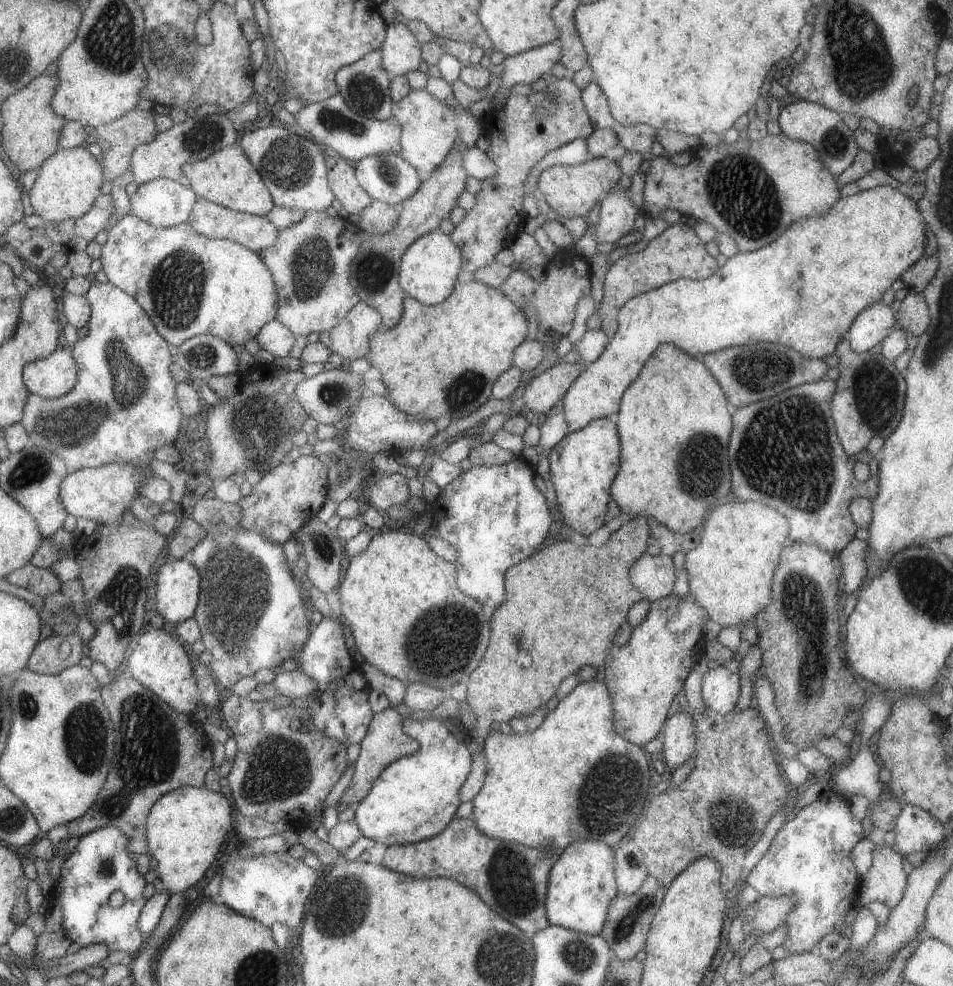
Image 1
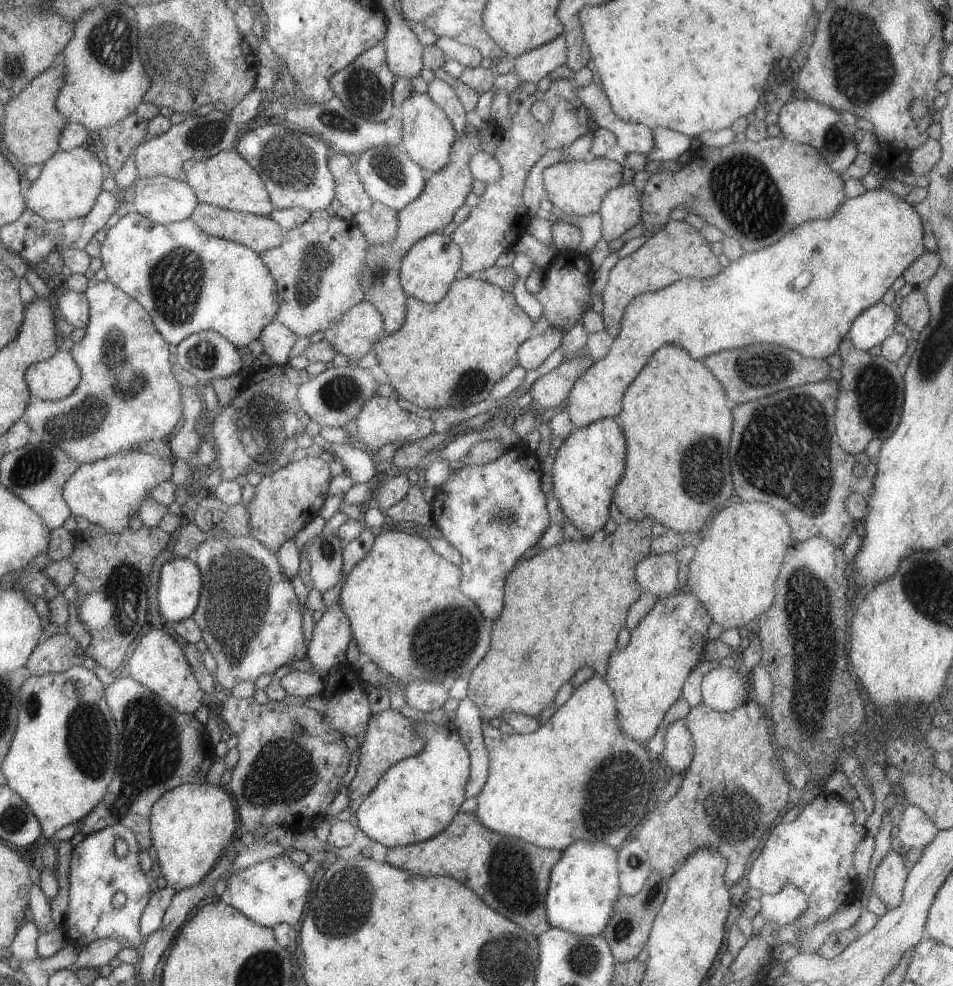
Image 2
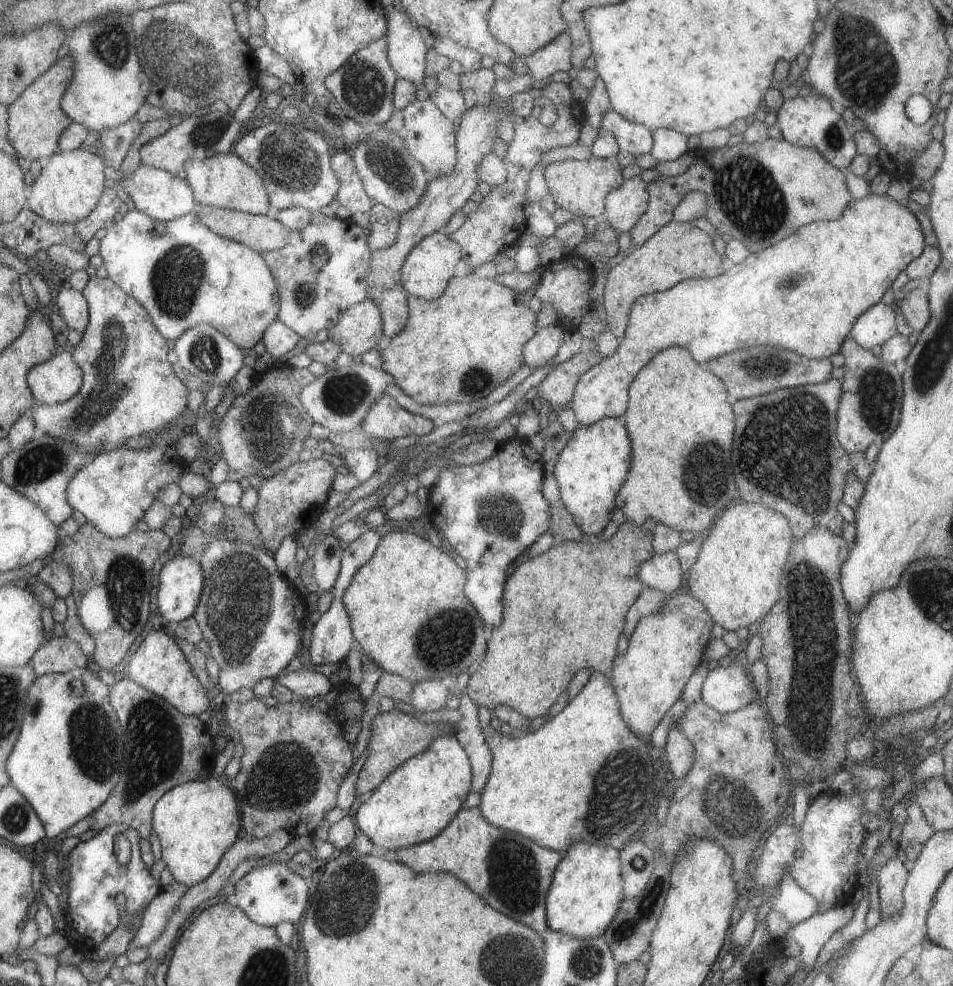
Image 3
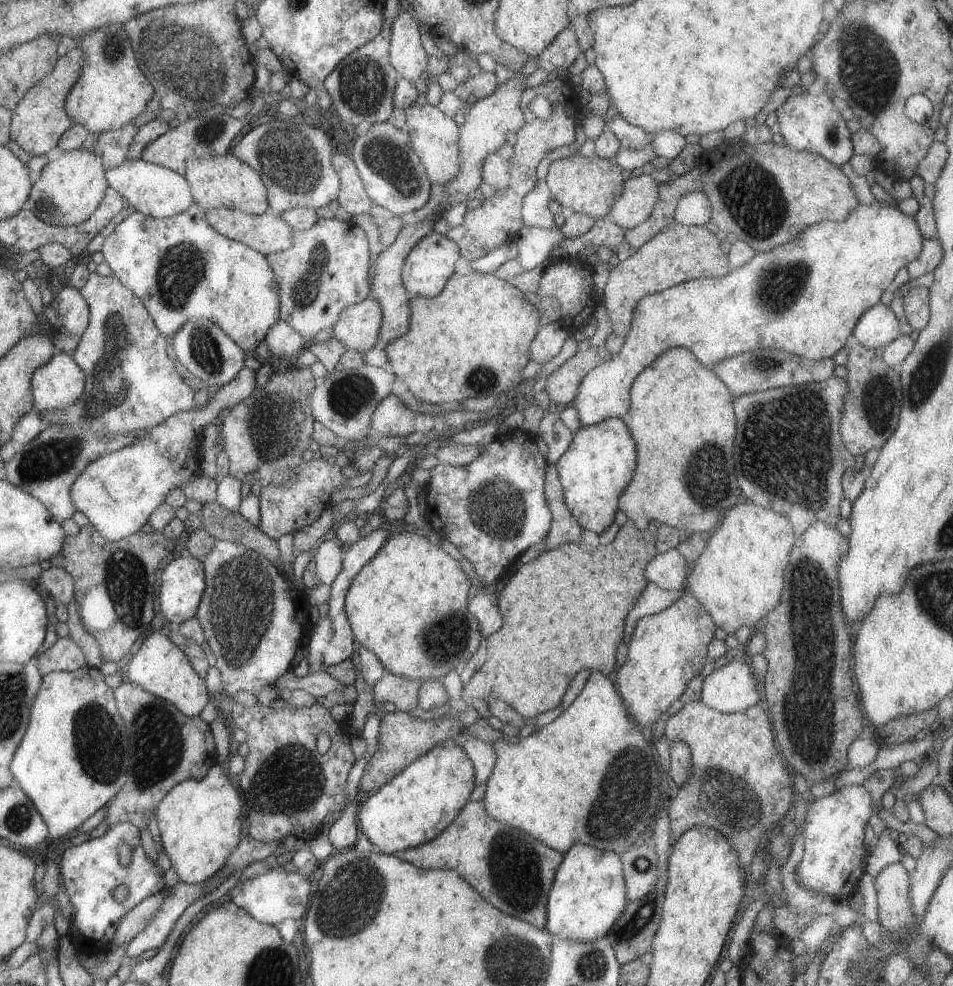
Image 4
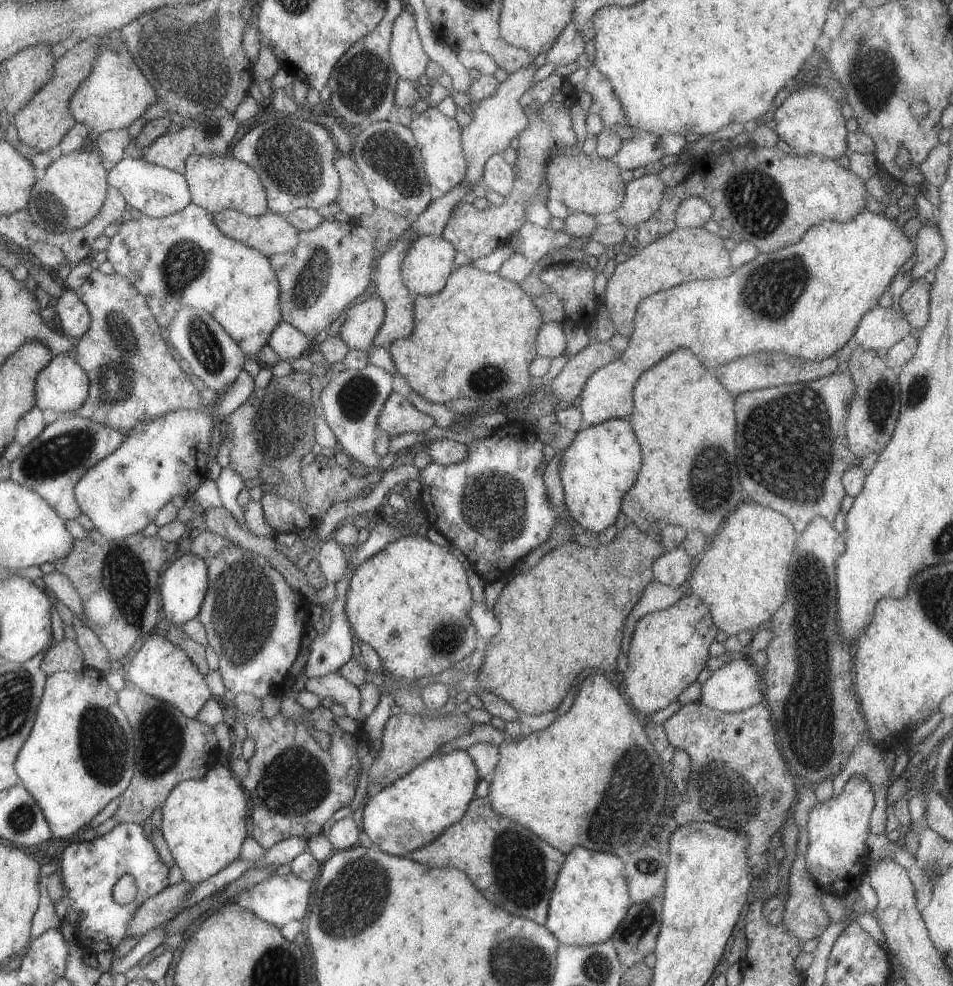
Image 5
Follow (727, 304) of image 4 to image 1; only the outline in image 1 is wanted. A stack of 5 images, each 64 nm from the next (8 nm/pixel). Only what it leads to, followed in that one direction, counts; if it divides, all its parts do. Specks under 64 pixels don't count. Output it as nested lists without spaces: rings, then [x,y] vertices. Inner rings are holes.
[[[889,185],[875,186],[868,190],[862,190],[847,196],[845,198],[839,198],[833,208],[827,212],[827,214],[820,217],[813,218],[799,218],[797,222],[793,222],[779,238],[775,238],[771,244],[767,244],[765,248],[761,250],[755,250],[755,252],[737,252],[735,256],[728,258],[721,267],[717,267],[717,272],[704,279],[687,279],[678,278],[669,284],[659,286],[633,296],[621,306],[617,313],[617,330],[612,337],[610,337],[605,350],[601,352],[601,356],[595,360],[595,362],[585,365],[581,374],[577,375],[577,378],[571,383],[571,386],[565,391],[562,396],[558,408],[561,409],[562,414],[565,416],[565,422],[569,426],[569,431],[579,430],[582,426],[585,426],[588,422],[598,418],[610,418],[613,419],[613,414],[617,412],[619,408],[619,398],[622,397],[623,392],[629,386],[629,382],[633,382],[633,378],[637,378],[639,370],[643,368],[645,360],[649,358],[649,355],[659,346],[661,343],[671,343],[677,348],[687,352],[691,357],[700,359],[702,355],[715,352],[721,348],[727,348],[727,346],[737,346],[737,344],[749,344],[749,342],[757,342],[757,340],[767,340],[767,342],[777,342],[777,344],[783,344],[783,346],[796,350],[801,353],[801,356],[807,358],[821,359],[825,356],[829,356],[835,352],[837,342],[839,339],[844,338],[849,326],[853,322],[853,319],[862,310],[865,310],[868,306],[871,306],[874,302],[881,300],[882,294],[885,290],[889,289],[894,280],[900,278],[900,274],[909,268],[913,263],[917,262],[921,256],[924,256],[923,250],[925,250],[925,230],[926,224],[921,218],[921,214],[917,212],[916,202],[911,200],[911,197],[904,196],[895,188],[891,188]]]

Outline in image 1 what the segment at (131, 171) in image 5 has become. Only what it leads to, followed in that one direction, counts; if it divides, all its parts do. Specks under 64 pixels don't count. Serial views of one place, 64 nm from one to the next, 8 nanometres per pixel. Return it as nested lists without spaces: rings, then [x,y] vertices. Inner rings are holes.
[[[155,178],[138,185],[128,197],[128,210],[155,228],[167,228],[188,222],[197,197],[190,186]]]

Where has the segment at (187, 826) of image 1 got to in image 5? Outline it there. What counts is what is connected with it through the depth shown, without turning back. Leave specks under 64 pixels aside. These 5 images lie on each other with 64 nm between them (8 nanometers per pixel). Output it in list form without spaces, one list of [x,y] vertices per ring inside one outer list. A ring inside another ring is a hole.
[[[213,763],[203,778],[181,781],[169,792],[161,808],[160,830],[174,863],[181,870],[182,880],[197,884],[217,872],[221,872],[230,862],[239,859],[239,852],[245,836],[245,819],[249,814],[249,798],[227,763]]]

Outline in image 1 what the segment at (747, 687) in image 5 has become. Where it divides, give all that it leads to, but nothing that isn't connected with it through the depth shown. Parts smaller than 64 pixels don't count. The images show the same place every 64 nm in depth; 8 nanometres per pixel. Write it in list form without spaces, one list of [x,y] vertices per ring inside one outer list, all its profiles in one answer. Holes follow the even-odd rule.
[[[721,665],[709,669],[701,679],[700,694],[706,708],[727,714],[739,697],[739,676]]]

